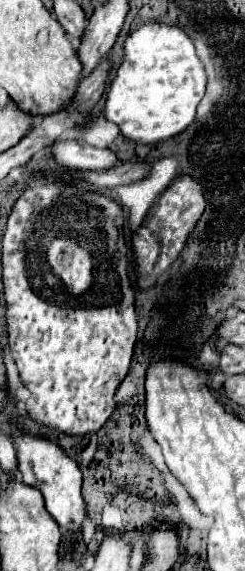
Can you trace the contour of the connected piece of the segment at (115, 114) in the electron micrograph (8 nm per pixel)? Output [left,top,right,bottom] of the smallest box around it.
[105,23,207,143]

